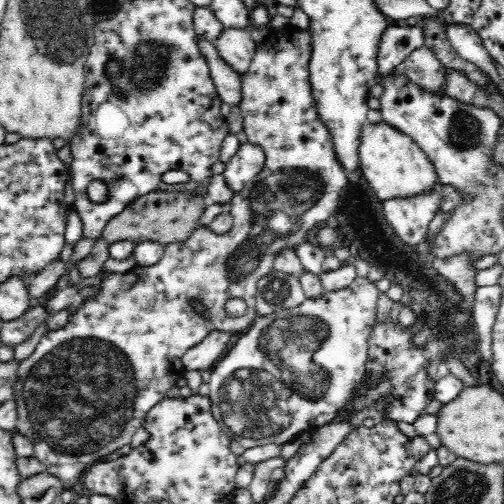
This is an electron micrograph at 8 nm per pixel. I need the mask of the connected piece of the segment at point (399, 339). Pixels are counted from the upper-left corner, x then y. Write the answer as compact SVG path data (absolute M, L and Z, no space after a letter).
M377 323L368 341L368 361L365 369L371 372L385 372L387 376L375 389L368 391L365 397L360 397L355 402L355 408L362 410L368 404L376 402L380 396L391 392L391 407L389 419L391 421L402 421L413 424L418 416L424 413L428 403L434 399L434 378L427 374L429 364L428 355L425 351L411 346L408 327L398 323Z

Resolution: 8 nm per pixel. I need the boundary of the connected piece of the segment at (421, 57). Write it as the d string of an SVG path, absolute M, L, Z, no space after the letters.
M426 47L414 49L399 65L395 72L405 74L412 82L428 92L441 92L444 86L443 63Z

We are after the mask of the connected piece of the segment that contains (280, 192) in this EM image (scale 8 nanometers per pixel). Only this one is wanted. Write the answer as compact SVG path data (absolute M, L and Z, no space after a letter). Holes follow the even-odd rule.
M288 27L287 29L270 29L265 39L258 45L256 54L252 57L248 70L240 74L241 96L238 105L240 115L242 115L243 118L243 131L248 141L259 144L264 149L266 162L262 172L234 195L232 203L228 207L234 218L233 226L230 228L229 232L218 235L214 232L207 231L203 226L198 226L197 230L192 232L192 235L187 240L166 244L164 255L152 266L140 267L138 265L124 274L109 273L104 270L104 280L99 284L101 291L95 297L86 298L84 301L81 301L79 307L77 307L77 311L69 315L69 321L62 328L48 330L48 332L43 334L34 353L28 359L20 363L17 381L15 382L13 390L18 415L15 431L21 432L24 436L27 436L33 443L40 442L41 440L47 442L52 450L47 452L46 457L48 462L44 462L44 464L46 464L45 468L51 475L60 479L65 490L72 490L74 484L80 480L80 476L88 470L88 462L98 462L98 458L102 458L102 456L114 452L117 448L122 448L124 444L128 444L128 442L132 440L136 430L142 428L148 411L150 411L155 404L158 404L162 399L166 398L167 390L170 390L173 386L177 386L177 381L185 376L181 359L190 348L196 347L196 344L202 342L202 340L208 336L209 332L226 331L236 336L252 324L258 314L255 305L257 281L261 277L273 272L274 257L276 257L276 254L283 249L298 246L300 242L302 242L302 238L308 234L308 230L320 228L320 224L324 224L324 220L330 218L332 212L336 210L336 206L338 206L338 196L340 196L342 188L346 186L348 179L346 171L342 169L340 163L336 160L336 155L334 155L332 135L326 131L326 127L320 123L320 117L316 114L316 101L312 99L312 89L310 89L310 83L308 82L308 62L310 56L312 56L312 37L310 37L308 28L297 29ZM230 298L240 298L240 300L246 302L247 311L244 316L230 318L230 316L226 315L224 304L226 304L226 300L230 300ZM194 302L200 302L200 304L206 306L208 318L196 314L196 310L194 310L194 306L192 306Z

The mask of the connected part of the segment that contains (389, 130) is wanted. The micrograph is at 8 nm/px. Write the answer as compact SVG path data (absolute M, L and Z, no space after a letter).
M367 121L360 126L358 160L360 168L362 168L362 175L372 186L374 194L382 200L388 200L392 196L420 194L438 180L436 169L416 141L386 121L379 124Z

